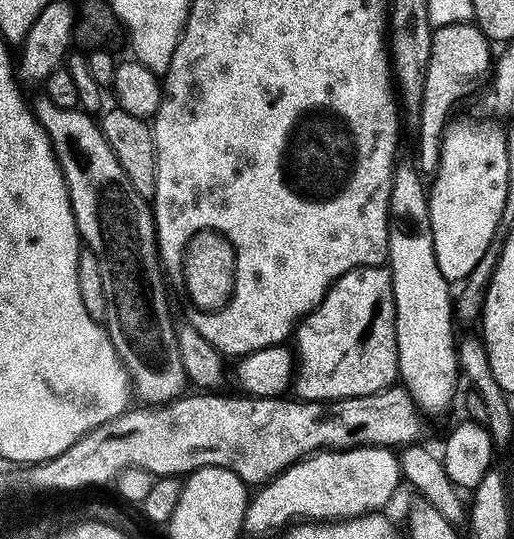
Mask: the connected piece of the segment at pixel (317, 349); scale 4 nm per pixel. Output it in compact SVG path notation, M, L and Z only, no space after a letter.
M385 265L359 266L340 276L330 286L324 300L296 326L296 386L299 399L307 402L335 402L341 398L355 398L381 394L399 381L398 341L394 323L394 289L392 276Z

